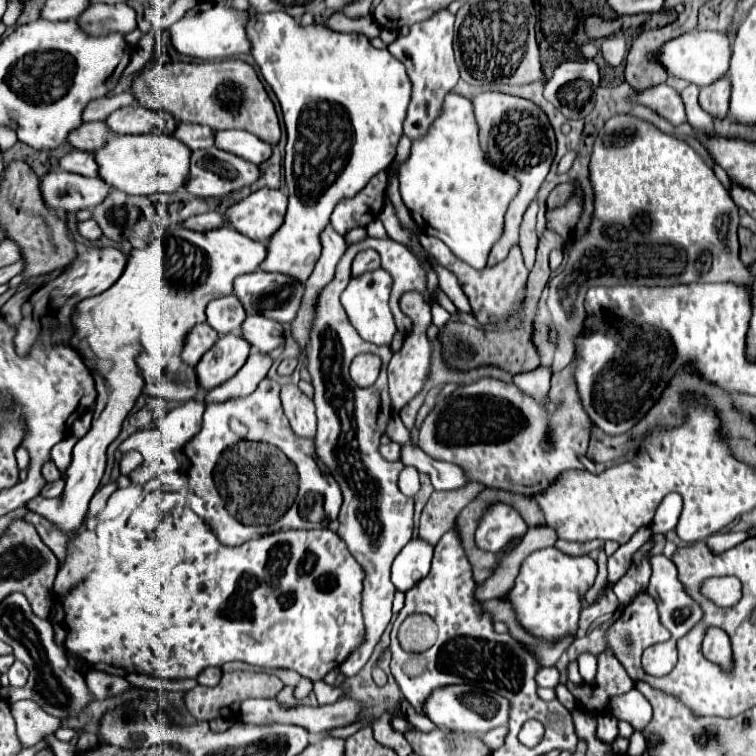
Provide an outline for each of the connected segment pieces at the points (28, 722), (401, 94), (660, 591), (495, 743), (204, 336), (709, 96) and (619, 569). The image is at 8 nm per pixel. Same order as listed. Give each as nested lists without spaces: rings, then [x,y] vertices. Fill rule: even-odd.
[[[20,700],[10,704],[12,716],[18,726],[18,738],[22,748],[30,748],[42,740],[46,734],[54,734],[56,728],[60,728],[60,722],[56,718],[48,716],[40,706],[36,706],[30,700]]]
[[[284,12],[254,14],[248,24],[252,56],[260,66],[264,80],[274,90],[288,134],[284,156],[284,178],[288,186],[288,210],[284,224],[268,242],[268,258],[260,264],[264,272],[280,272],[306,282],[320,258],[320,234],[330,222],[330,214],[340,198],[356,196],[372,176],[390,168],[396,146],[402,136],[406,108],[410,104],[412,84],[406,68],[386,48],[378,50],[364,34],[334,32],[326,26],[300,26]]]
[[[664,554],[652,556],[650,566],[652,576],[646,592],[658,604],[660,622],[672,636],[684,636],[694,624],[700,622],[702,610],[684,592],[684,586],[676,578],[676,566],[670,558],[664,558]]]
[[[506,726],[496,728],[496,730],[490,730],[490,732],[486,732],[482,738],[484,738],[484,742],[486,742],[492,750],[496,750],[496,748],[500,748],[500,746],[504,744],[504,736],[506,736]]]
[[[208,324],[194,326],[188,332],[188,338],[184,338],[184,350],[180,350],[180,358],[188,366],[196,366],[200,362],[200,356],[204,356],[208,348],[214,346],[216,338],[218,338],[216,330],[212,330]]]
[[[728,76],[718,78],[712,82],[712,86],[700,88],[700,106],[718,118],[724,118],[728,112],[728,100],[730,100],[730,80]]]
[[[626,542],[622,544],[610,558],[608,558],[608,582],[618,582],[620,576],[624,574],[624,570],[630,566],[630,560],[632,560],[632,554],[636,552],[636,544],[634,542]]]

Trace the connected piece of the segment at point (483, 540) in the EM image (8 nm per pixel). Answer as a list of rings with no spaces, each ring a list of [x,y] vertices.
[[[494,502],[488,506],[476,528],[476,546],[488,552],[500,552],[512,540],[518,540],[526,534],[526,522],[522,516],[508,504]]]

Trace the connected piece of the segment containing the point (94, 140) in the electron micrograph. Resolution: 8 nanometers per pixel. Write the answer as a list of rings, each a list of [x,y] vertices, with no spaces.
[[[88,122],[88,124],[80,124],[80,128],[72,130],[72,134],[68,134],[68,142],[76,150],[96,152],[98,148],[102,148],[106,144],[110,134],[112,132],[108,130],[108,126],[104,126],[104,122]]]

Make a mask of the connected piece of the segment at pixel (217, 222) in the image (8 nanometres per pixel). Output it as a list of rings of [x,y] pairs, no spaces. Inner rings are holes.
[[[208,212],[208,214],[200,214],[200,216],[192,216],[188,228],[204,232],[204,230],[214,230],[224,226],[224,216],[222,212]]]

